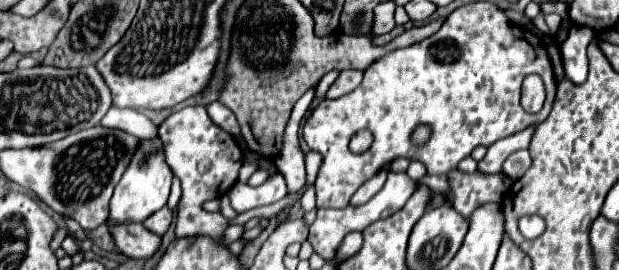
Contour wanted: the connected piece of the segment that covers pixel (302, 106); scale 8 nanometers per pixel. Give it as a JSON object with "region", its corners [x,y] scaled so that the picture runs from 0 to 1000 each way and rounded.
{"region":[[[499,333],[473,400],[470,437],[464,452],[460,474],[460,519],[457,519],[457,548],[451,563],[451,578],[444,578],[444,607],[454,630],[454,644],[464,667],[464,696],[467,711],[480,711],[489,696],[493,681],[493,578],[489,556],[483,541],[483,459],[486,437],[493,430],[499,385],[506,370],[506,333]]]}

